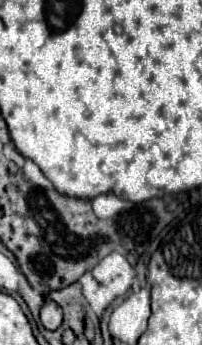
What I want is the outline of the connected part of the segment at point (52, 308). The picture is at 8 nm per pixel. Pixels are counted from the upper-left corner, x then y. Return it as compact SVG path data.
M45 299L39 313L41 313L41 323L43 323L45 329L57 329L61 325L61 321L63 321L61 307L51 299Z

